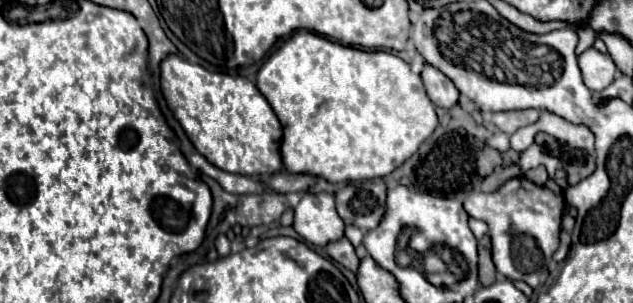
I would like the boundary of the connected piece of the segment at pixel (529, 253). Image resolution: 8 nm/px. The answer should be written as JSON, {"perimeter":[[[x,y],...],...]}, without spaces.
{"perimeter":[[[513,177],[493,193],[469,191],[465,195],[463,207],[471,217],[489,225],[495,269],[511,281],[525,281],[529,287],[537,287],[541,277],[547,275],[547,259],[551,259],[559,247],[565,197],[551,191],[549,187],[531,183],[525,177]]]}

